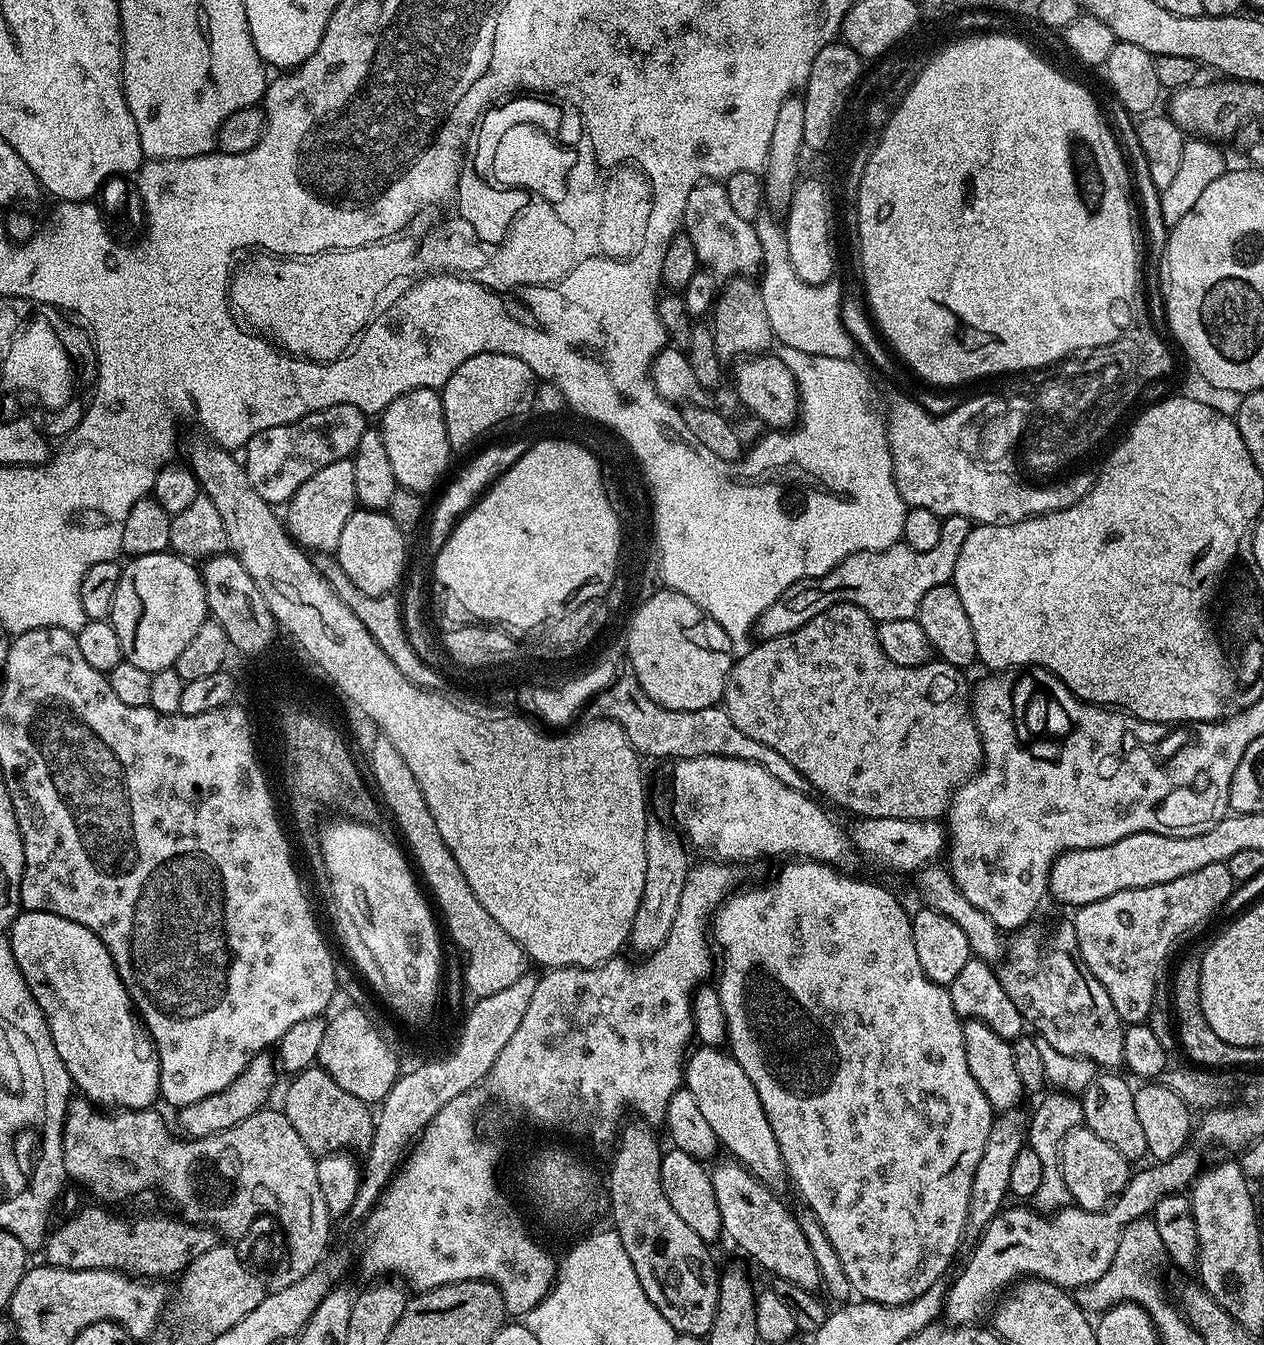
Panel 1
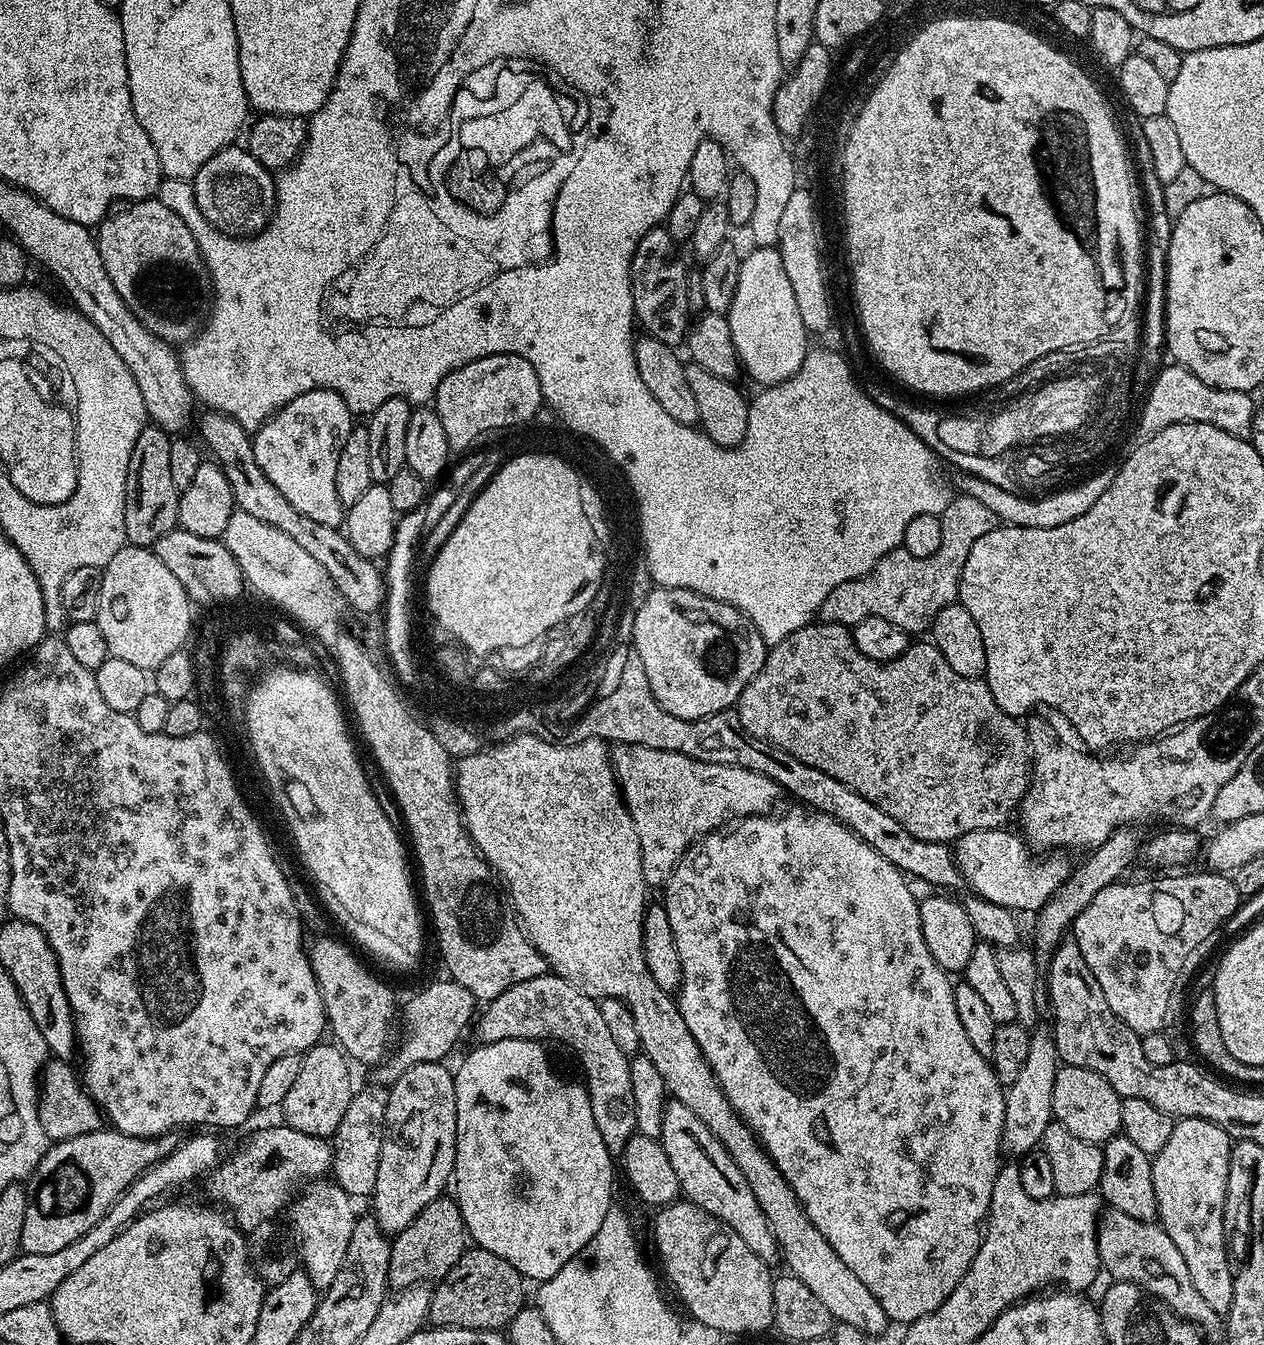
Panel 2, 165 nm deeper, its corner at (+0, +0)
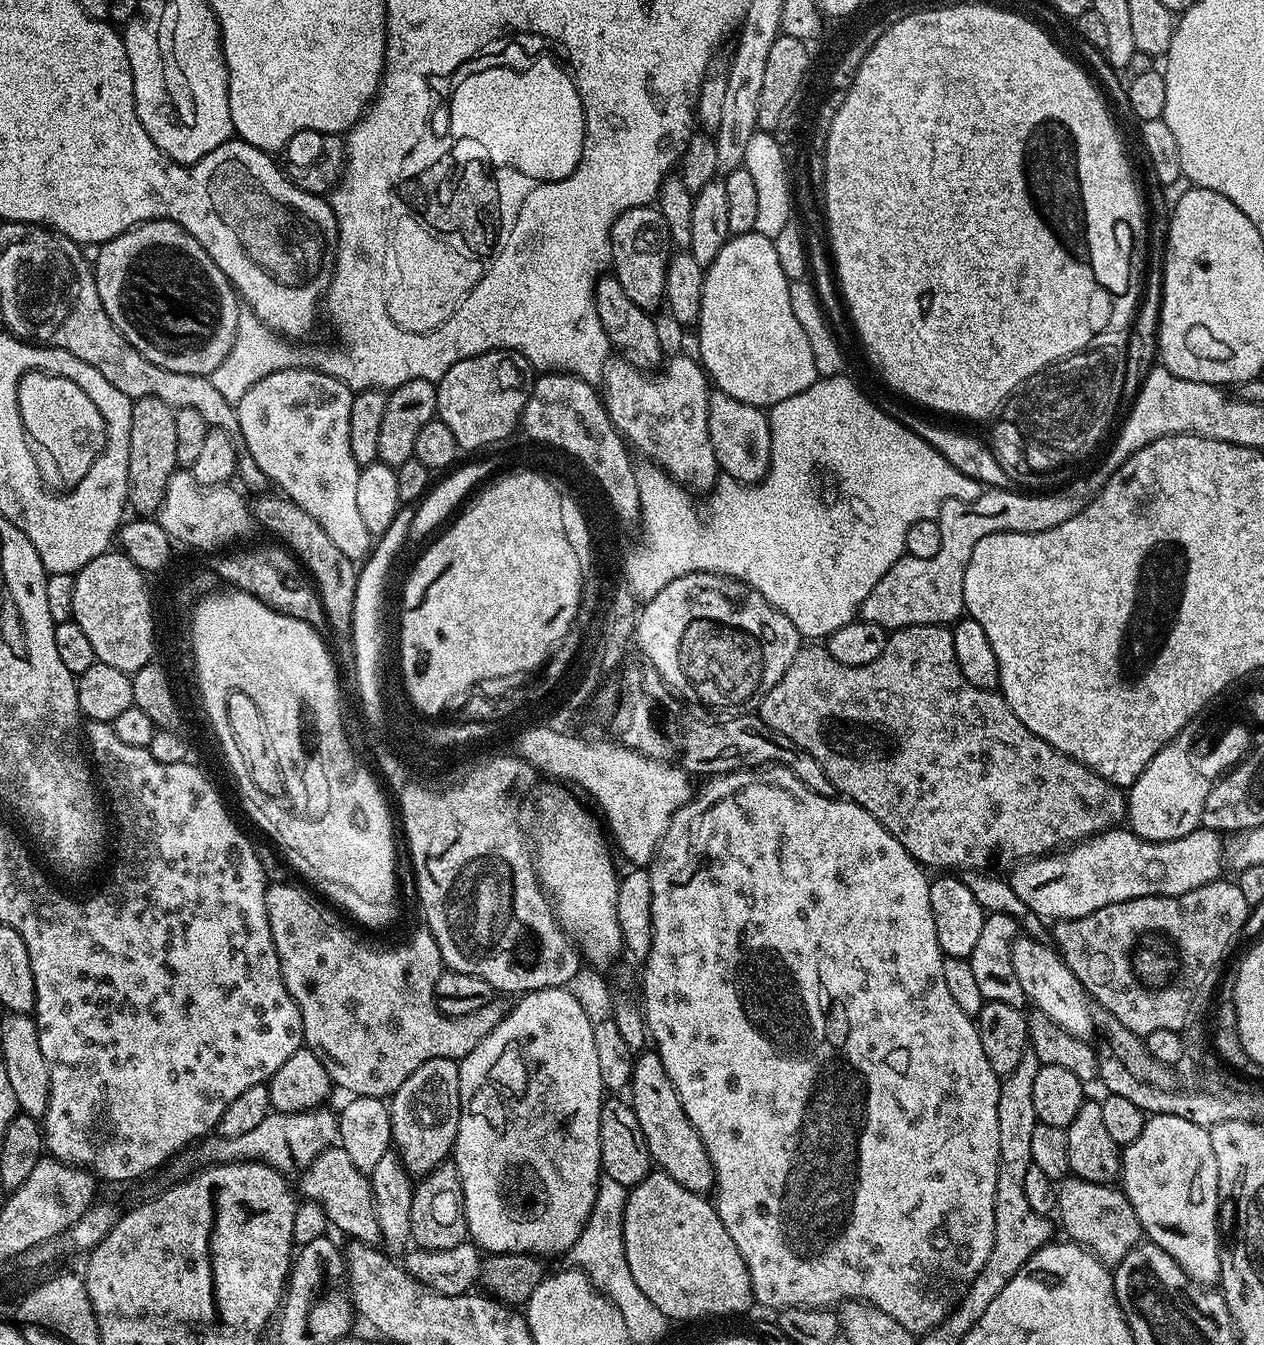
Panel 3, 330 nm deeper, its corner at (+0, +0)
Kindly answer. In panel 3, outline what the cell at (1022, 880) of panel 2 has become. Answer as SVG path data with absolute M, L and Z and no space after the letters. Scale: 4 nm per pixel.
M1117 826L1063 850L1057 850L1047 856L1037 856L1035 860L1026 860L1015 865L1010 872L1010 883L1014 894L1018 894L1018 898L1022 898L1022 902L1026 902L1026 906L1030 906L1034 914L1038 914L1045 921L1055 922L1082 918L1086 914L1094 914L1094 910L1102 910L1102 906L1134 898L1181 896L1190 890L1198 890L1198 886L1206 886L1221 879L1223 872L1220 871L1225 871L1225 868L1225 841L1221 833L1209 828L1201 826L1190 834L1173 840L1143 840L1127 827Z

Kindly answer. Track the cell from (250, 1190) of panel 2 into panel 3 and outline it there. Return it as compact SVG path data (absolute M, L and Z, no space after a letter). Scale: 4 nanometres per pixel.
M333 1146L326 1149L322 1154L318 1154L318 1158L314 1158L314 1162L310 1162L310 1166L306 1166L299 1173L300 1188L298 1184L298 1192L304 1200L313 1200L321 1204L328 1215L328 1223L333 1229L337 1228L340 1232L352 1236L353 1241L362 1244L371 1244L373 1246L381 1243L380 1231L378 1230L378 1222L376 1215L372 1209L372 1182L371 1179L363 1172L358 1170L358 1166L354 1166L354 1162L350 1162L350 1154L346 1154L346 1150L339 1146Z

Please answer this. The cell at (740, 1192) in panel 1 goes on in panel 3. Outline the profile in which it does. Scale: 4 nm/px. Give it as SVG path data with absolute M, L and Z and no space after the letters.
M645 1050L633 1059L631 1092L630 1103L638 1118L638 1126L642 1126L642 1138L646 1138L653 1165L670 1178L674 1178L678 1186L686 1186L686 1190L701 1194L711 1193L716 1183L716 1171L710 1162L710 1154L706 1154L706 1146L702 1146L698 1130L690 1126L690 1118L686 1118L686 1110L682 1110L682 1102L666 1074L666 1066L662 1066L662 1058L655 1050Z

